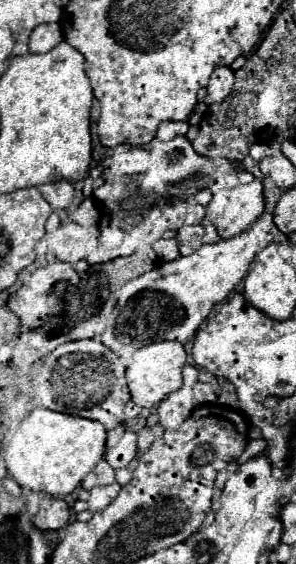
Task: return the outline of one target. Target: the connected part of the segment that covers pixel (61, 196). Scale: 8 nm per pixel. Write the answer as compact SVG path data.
M58 181L58 183L46 183L40 187L40 193L44 195L44 199L54 207L54 209L62 209L68 207L74 199L74 187L68 181Z

